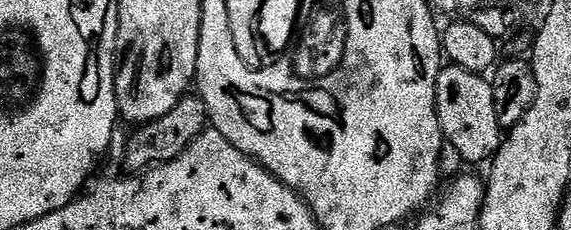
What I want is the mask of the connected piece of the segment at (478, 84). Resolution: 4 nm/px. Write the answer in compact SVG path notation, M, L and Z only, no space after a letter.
M453 66L443 67L436 82L436 114L447 145L450 144L470 164L494 159L504 139L504 129L496 118L493 83L485 75Z

